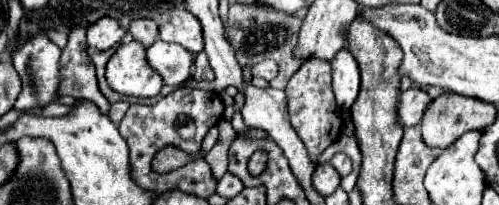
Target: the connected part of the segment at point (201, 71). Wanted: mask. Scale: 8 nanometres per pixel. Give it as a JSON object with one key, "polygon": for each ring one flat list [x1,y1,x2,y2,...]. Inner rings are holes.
{"polygon":[[200,52,198,56,196,56,196,62,194,62,194,74,192,74,192,78,194,80,210,80,210,78,214,78,214,74,212,74,212,68,210,68,210,64,208,64,208,58,206,58,206,54,204,52]]}

